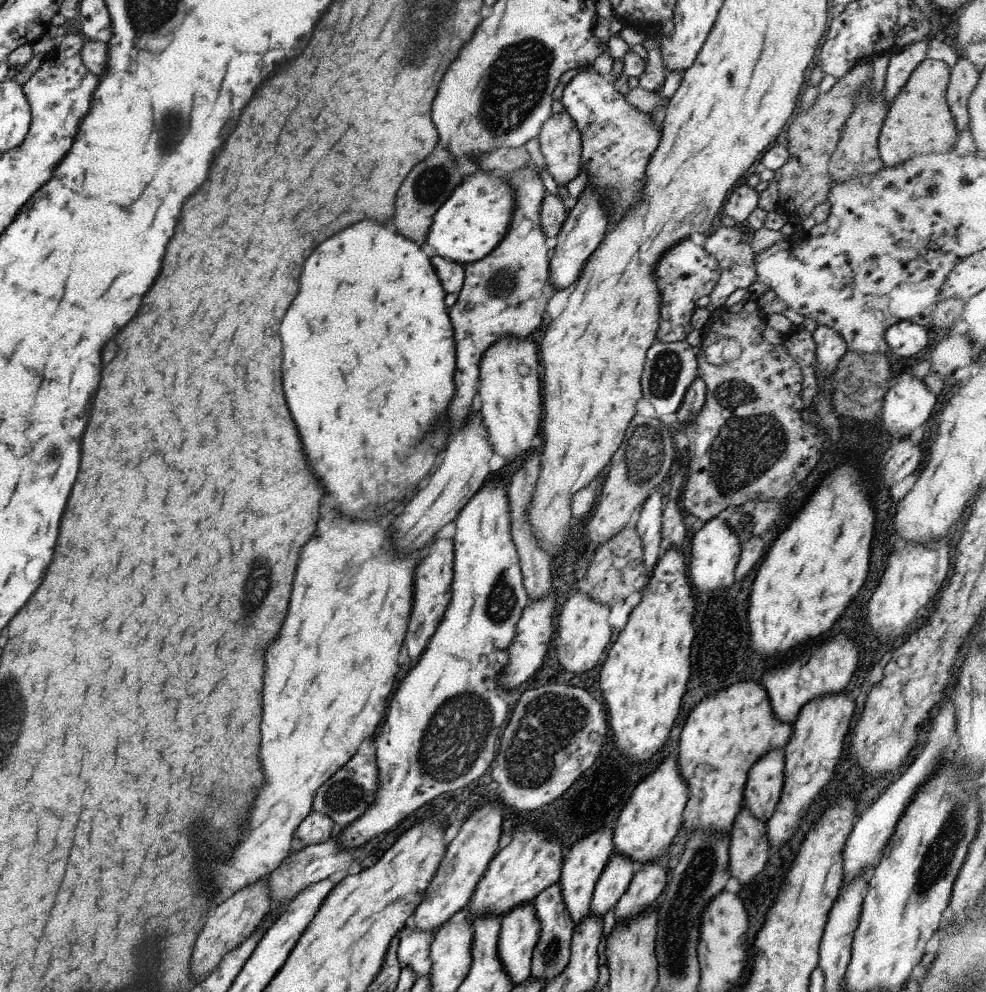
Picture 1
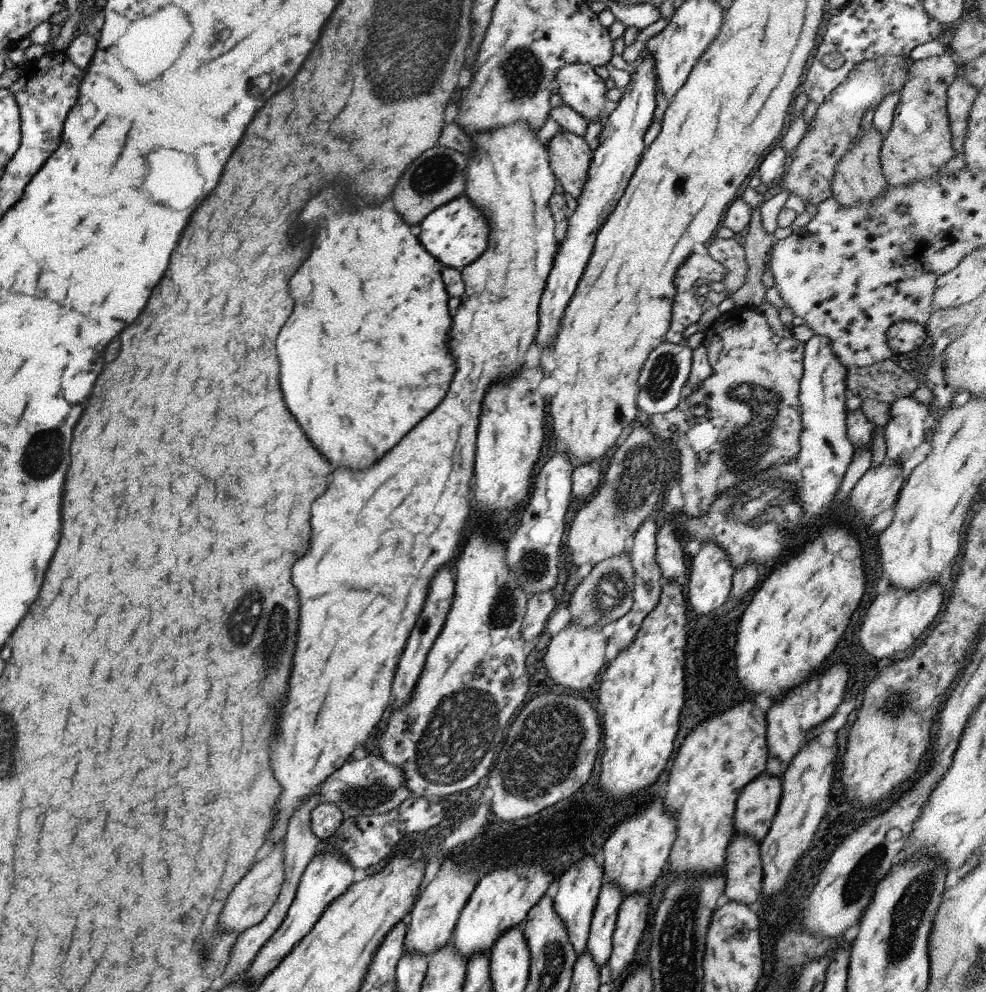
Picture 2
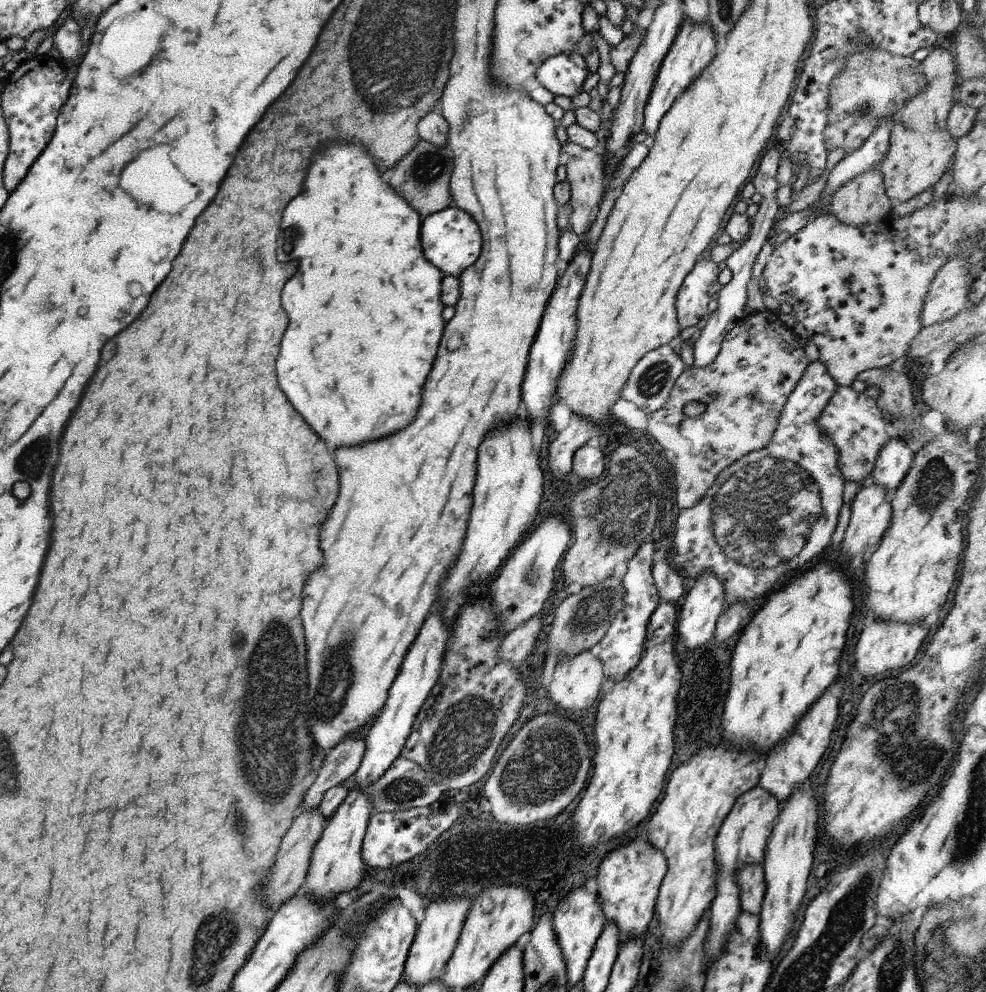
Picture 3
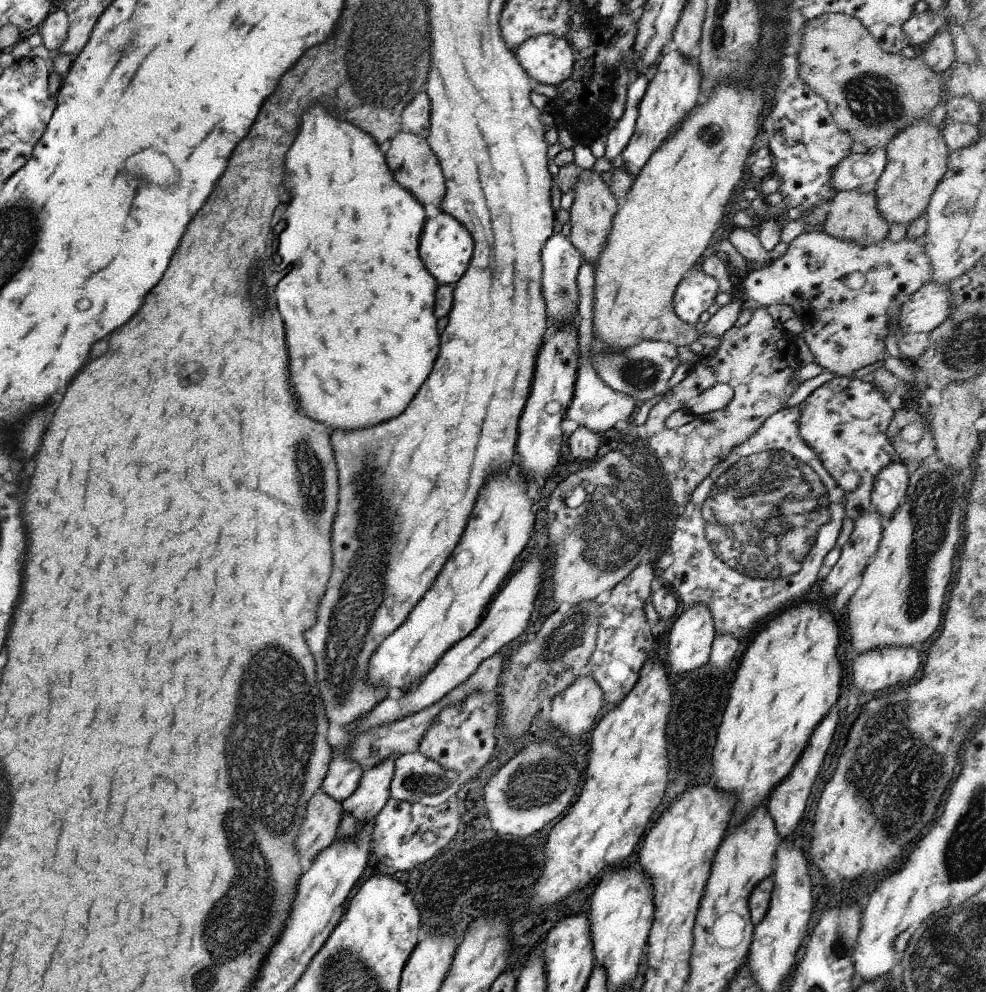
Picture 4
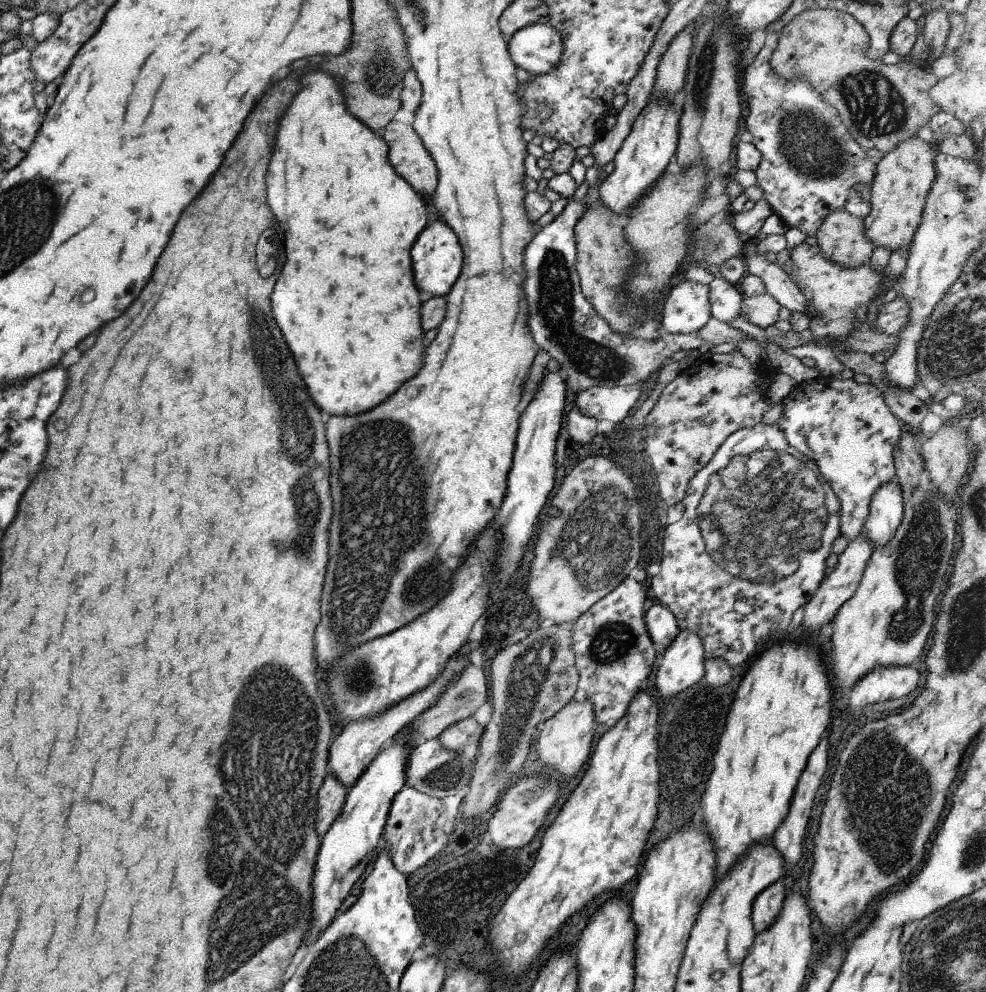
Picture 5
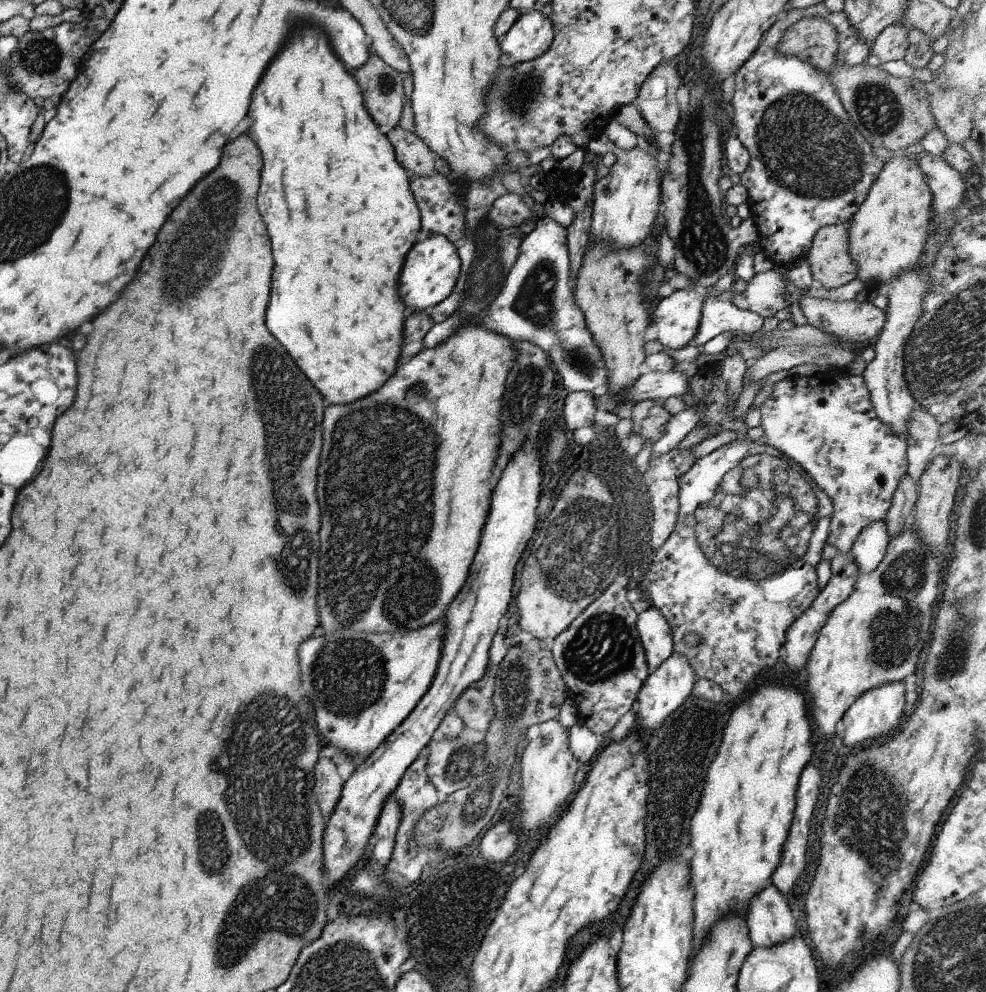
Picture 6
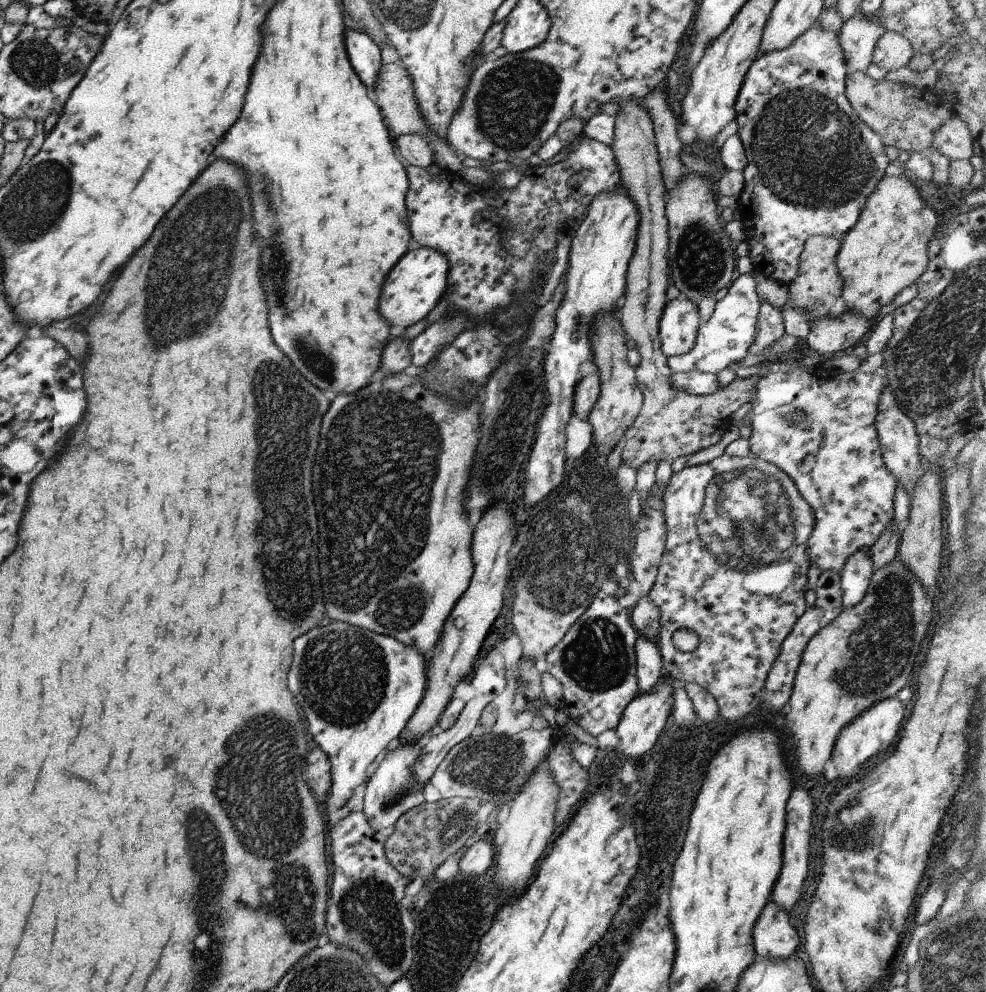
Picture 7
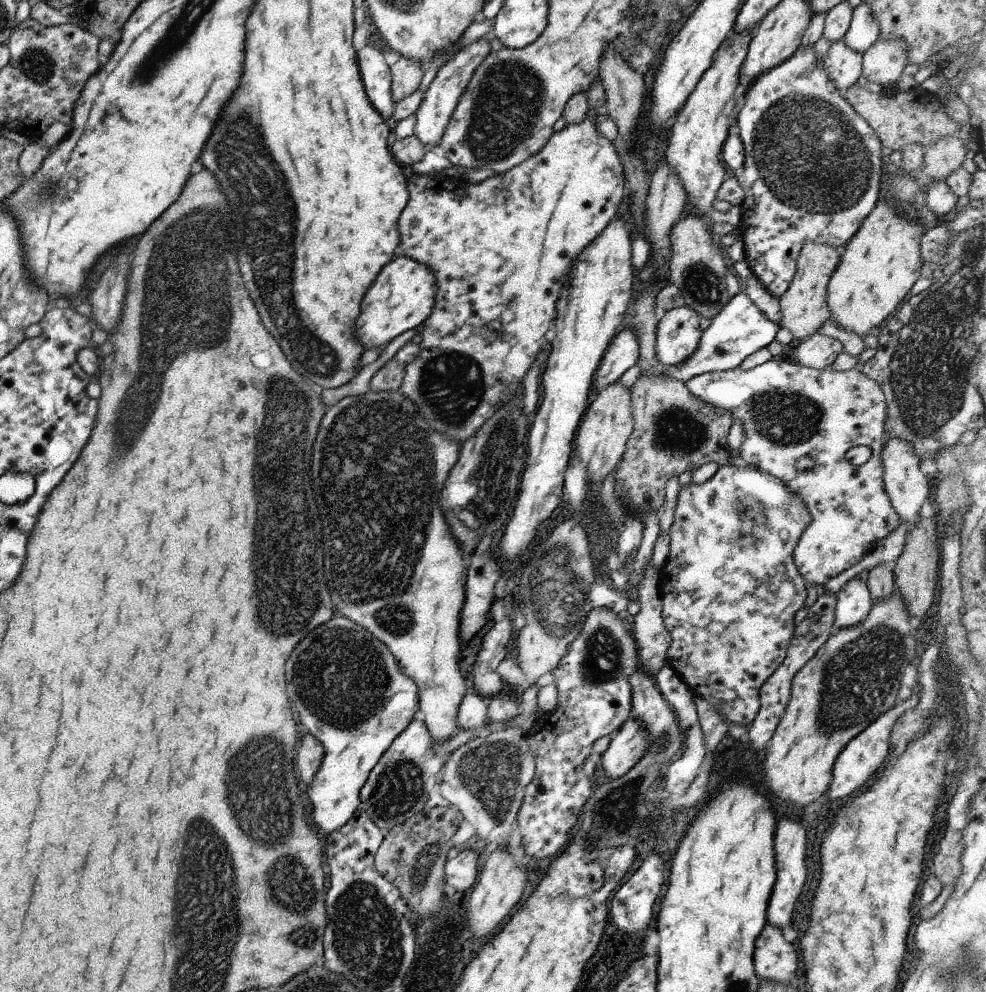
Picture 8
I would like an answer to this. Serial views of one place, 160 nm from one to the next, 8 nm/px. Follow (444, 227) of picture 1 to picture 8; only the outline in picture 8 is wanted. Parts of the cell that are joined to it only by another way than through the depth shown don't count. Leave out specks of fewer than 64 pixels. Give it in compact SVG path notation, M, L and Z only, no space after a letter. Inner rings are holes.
M396 254L383 265L379 276L371 283L371 288L363 296L359 318L355 321L356 339L365 348L380 347L401 332L417 329L429 316L436 291L436 280L430 268L405 255Z

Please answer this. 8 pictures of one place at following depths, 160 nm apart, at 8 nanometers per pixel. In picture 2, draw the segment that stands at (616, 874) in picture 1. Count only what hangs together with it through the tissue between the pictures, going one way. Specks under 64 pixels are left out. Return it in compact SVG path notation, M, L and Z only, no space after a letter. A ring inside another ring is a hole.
M602 881L589 923L586 950L598 966L608 962L615 917L624 899L622 890L611 881Z

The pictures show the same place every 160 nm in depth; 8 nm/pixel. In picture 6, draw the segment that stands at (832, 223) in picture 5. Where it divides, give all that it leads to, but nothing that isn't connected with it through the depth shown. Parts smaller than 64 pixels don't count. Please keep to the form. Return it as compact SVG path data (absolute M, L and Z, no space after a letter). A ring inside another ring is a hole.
M847 224L825 226L814 236L806 256L814 285L838 288L856 278L857 266L847 252Z

